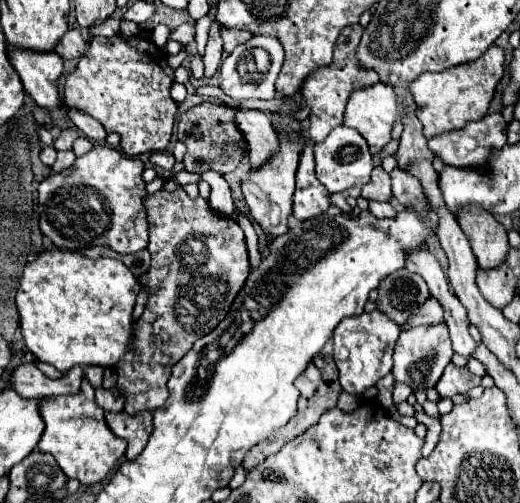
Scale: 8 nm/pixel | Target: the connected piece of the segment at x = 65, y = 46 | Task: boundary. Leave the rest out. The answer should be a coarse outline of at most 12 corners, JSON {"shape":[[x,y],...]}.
{"shape":[[78,28],[68,30],[54,52],[62,58],[80,58],[88,50]]}

